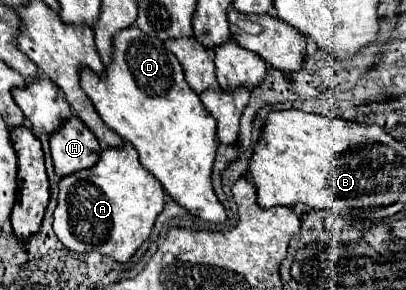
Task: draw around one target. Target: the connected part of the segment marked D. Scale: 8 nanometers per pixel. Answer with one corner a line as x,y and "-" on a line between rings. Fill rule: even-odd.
138,27
122,29
114,37
112,63
104,67
102,75
90,69
82,69
80,85
86,91
86,95
92,99
102,121
112,131
116,131
124,141
134,145
144,169
148,169
162,183
162,187
168,191
172,199
176,199
176,203
180,203
184,209
210,223
226,221
226,211
218,201
218,197
214,195
210,181
214,155
218,147
216,121
204,109
200,97
186,83
180,61
164,47
164,43
158,37
148,37
146,33
140,33

